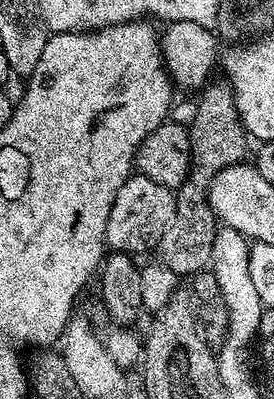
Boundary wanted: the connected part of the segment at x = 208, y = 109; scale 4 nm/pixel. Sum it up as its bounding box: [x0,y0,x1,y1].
[159,81,251,276]

